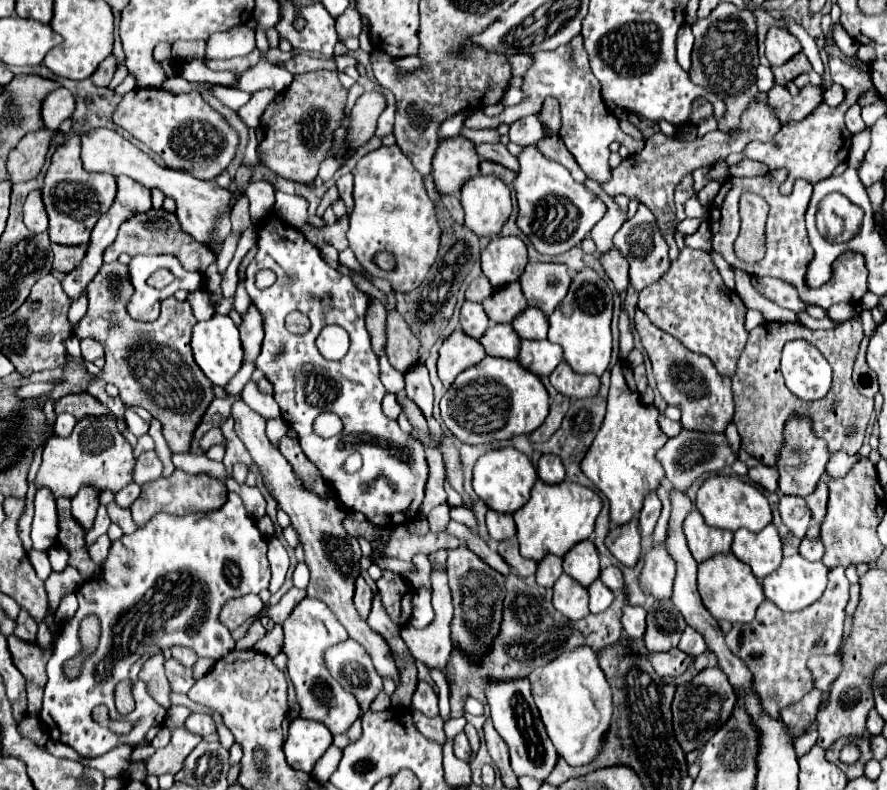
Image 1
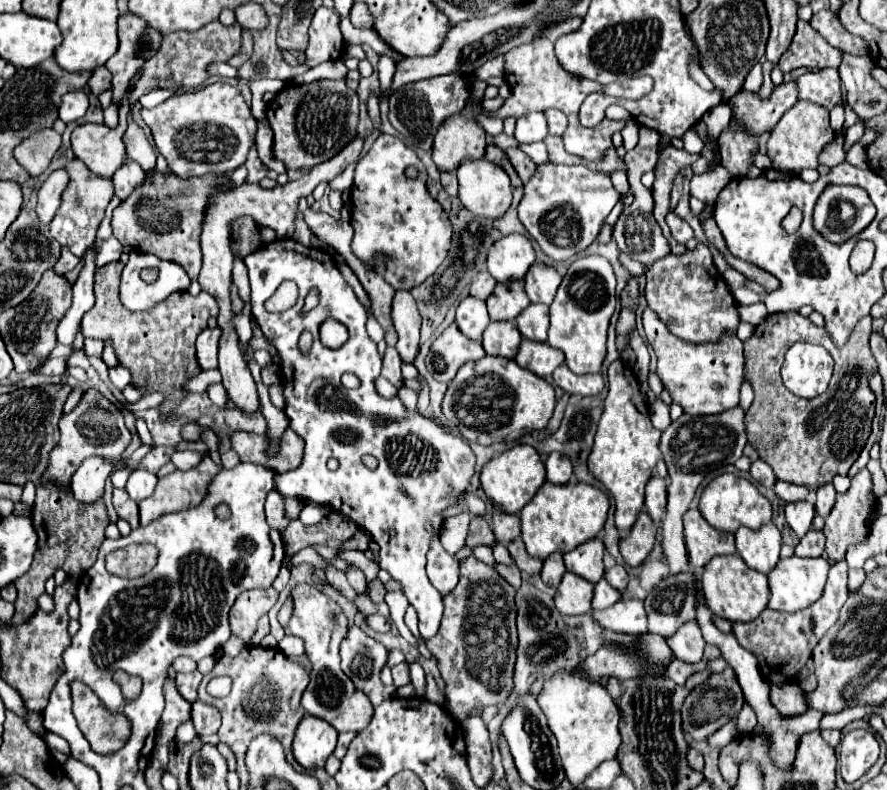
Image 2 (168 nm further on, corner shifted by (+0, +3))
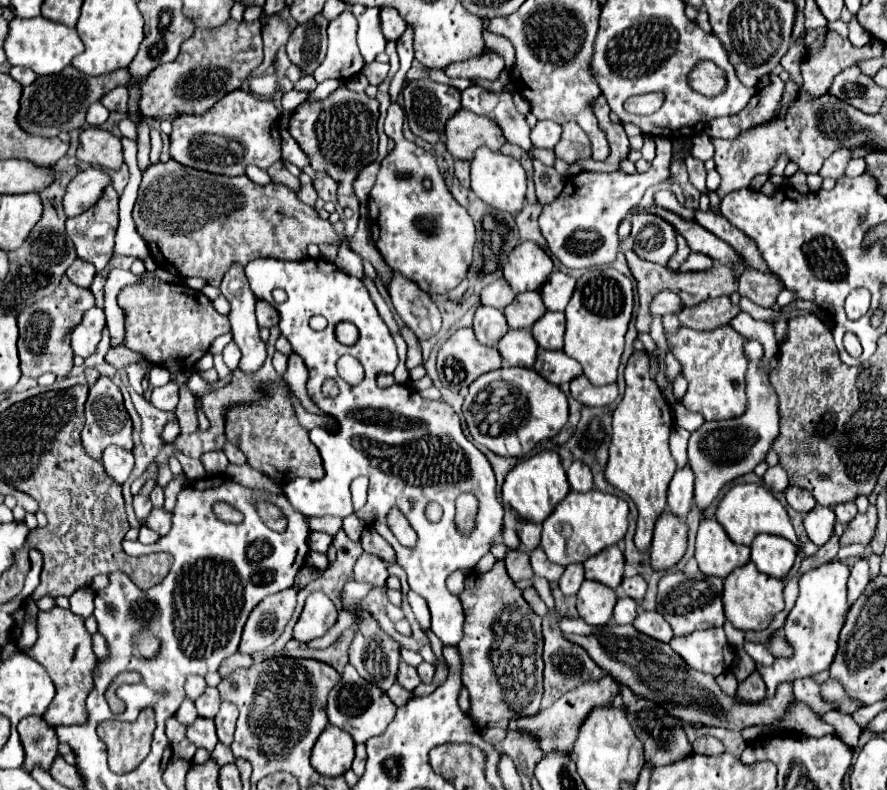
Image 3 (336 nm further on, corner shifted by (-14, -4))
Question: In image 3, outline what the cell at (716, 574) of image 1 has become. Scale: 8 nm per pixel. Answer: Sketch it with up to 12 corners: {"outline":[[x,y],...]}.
{"outline":[[752,562],[724,580],[724,614],[760,632],[784,610],[784,582]]}

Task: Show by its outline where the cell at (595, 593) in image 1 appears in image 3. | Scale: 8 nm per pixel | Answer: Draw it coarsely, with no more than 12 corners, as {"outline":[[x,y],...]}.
{"outline":[[622,596],[614,608],[616,624],[632,624],[638,604]]}

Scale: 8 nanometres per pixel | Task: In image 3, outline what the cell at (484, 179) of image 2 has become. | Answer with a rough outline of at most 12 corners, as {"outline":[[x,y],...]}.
{"outline":[[478,148],[474,194],[510,214],[522,210],[526,174],[516,158]]}

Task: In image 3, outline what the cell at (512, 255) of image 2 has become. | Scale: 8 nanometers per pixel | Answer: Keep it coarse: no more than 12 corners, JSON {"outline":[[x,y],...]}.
{"outline":[[536,242],[508,256],[504,278],[516,294],[540,290],[552,258]]}

